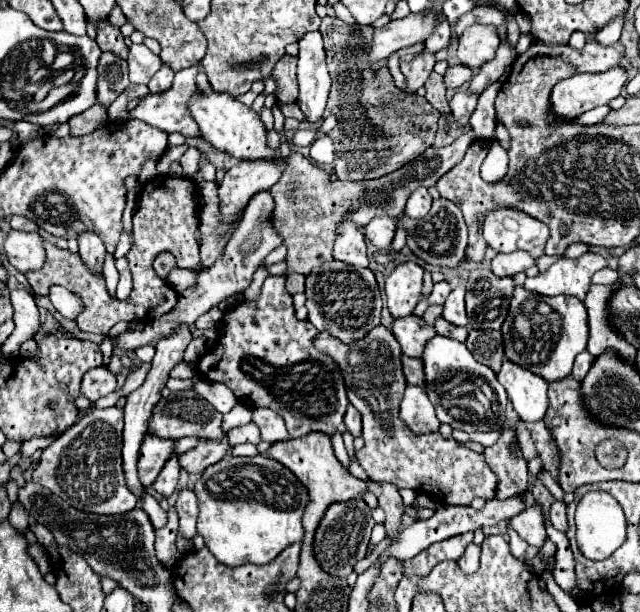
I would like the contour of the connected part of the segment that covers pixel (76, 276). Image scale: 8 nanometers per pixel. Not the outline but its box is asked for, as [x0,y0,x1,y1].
[25,176,199,334]

